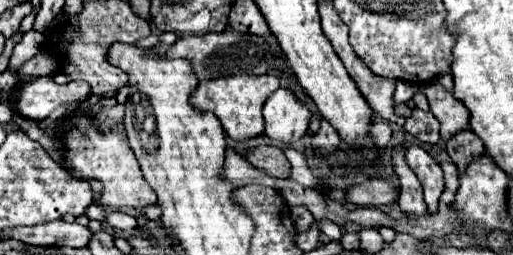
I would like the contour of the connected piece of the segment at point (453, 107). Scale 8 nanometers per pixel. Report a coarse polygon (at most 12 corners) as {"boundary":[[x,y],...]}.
{"boundary":[[437,81],[423,93],[441,123],[441,139],[469,129],[467,107]]}

